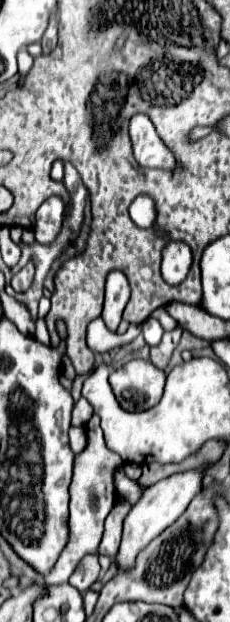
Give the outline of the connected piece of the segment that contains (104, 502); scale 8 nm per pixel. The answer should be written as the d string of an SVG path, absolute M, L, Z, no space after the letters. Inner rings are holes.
M93 416L87 422L87 448L75 456L75 468L73 468L73 482L71 482L71 504L69 504L69 542L65 550L61 552L61 558L57 560L57 566L45 576L47 584L57 584L57 582L67 582L77 564L81 562L83 556L87 554L97 554L101 534L103 534L103 520L111 512L117 500L115 492L115 470L121 466L121 458L111 452L105 446L103 432L99 426L99 418Z

